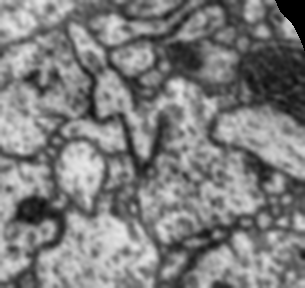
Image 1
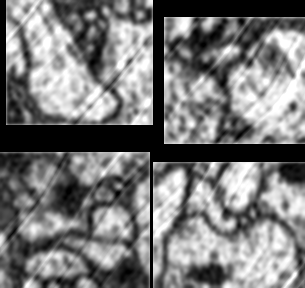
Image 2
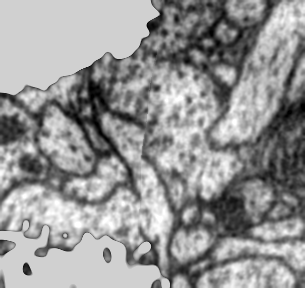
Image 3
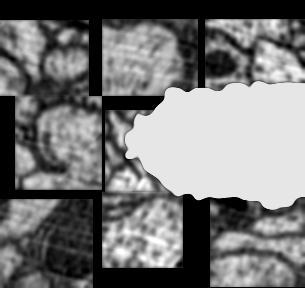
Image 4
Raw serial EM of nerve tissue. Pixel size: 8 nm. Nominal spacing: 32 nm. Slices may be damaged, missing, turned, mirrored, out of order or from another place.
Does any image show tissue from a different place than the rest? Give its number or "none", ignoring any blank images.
none

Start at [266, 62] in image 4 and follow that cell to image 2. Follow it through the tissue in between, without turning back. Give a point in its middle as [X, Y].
[240, 183]

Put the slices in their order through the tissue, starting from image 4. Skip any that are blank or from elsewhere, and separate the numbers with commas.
4, 3, 1, 2

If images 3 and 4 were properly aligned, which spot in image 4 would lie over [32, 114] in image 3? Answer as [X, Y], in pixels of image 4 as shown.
[243, 50]

